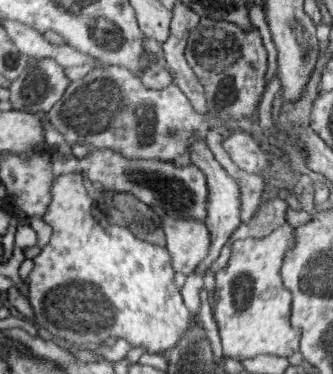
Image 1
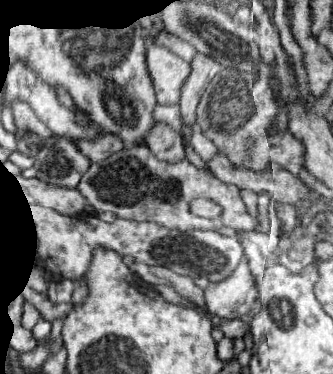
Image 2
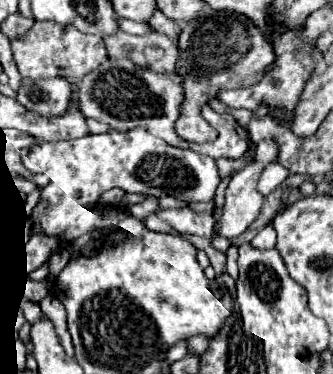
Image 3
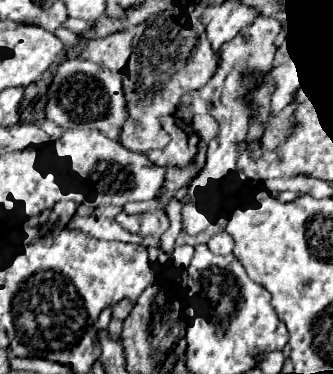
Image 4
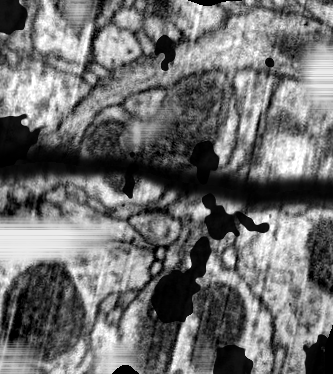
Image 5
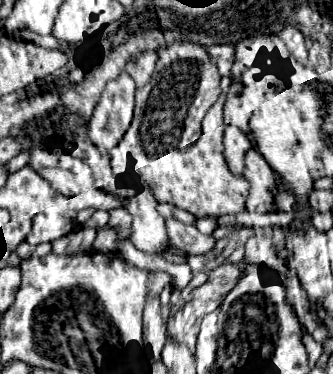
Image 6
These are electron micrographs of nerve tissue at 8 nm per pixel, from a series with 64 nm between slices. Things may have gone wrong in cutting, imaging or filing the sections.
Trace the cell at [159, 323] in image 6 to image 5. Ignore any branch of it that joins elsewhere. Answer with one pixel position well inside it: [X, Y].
[105, 341]

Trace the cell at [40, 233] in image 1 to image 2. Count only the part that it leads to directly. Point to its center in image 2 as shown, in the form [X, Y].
[81, 292]

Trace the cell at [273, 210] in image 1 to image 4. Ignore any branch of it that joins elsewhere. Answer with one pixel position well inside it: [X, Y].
[222, 244]

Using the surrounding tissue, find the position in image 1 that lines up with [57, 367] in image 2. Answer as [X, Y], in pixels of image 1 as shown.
[19, 300]

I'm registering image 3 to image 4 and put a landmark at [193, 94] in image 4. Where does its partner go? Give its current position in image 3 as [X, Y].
[244, 91]

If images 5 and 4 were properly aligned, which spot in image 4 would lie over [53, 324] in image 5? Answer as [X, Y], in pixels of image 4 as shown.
[59, 321]

